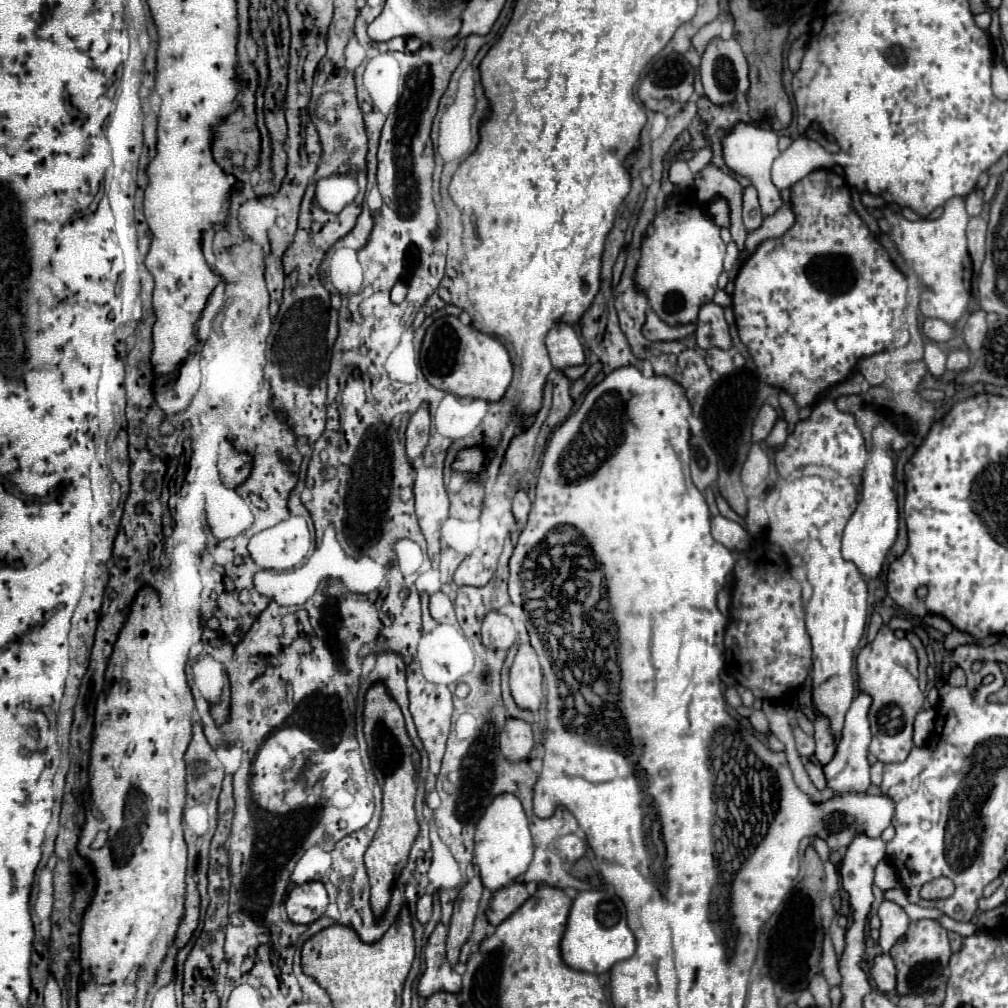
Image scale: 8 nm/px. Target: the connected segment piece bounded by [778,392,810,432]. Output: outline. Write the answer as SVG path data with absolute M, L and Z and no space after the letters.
M782 392L778 398L780 398L780 408L782 408L782 412L784 412L784 418L786 418L786 422L788 422L788 430L792 432L792 426L796 426L798 420L804 420L810 410L808 410L808 408L800 408L798 404L794 404L792 396L786 394L786 392Z

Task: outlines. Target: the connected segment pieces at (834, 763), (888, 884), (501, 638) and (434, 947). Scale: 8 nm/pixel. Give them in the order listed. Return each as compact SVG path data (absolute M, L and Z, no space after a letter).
M858 694L850 706L850 710L846 712L846 722L836 746L836 754L834 758L822 766L824 776L826 776L826 784L828 790L834 796L840 794L848 794L848 792L866 792L870 788L870 764L866 760L868 756L868 746L870 746L870 726L868 726L868 710L870 710L870 702L872 698L868 694Z
M882 860L882 862L876 866L874 884L876 884L880 890L888 890L888 888L900 886L900 880L896 878L896 872L894 872L894 868L890 866L888 860Z
M490 612L482 622L482 642L486 648L508 650L516 642L512 620L500 612Z
M440 922L432 936L428 938L424 958L426 958L426 972L420 978L418 984L418 994L428 998L436 992L448 992L448 994L458 994L462 988L462 978L456 974L446 960L446 934L448 928Z

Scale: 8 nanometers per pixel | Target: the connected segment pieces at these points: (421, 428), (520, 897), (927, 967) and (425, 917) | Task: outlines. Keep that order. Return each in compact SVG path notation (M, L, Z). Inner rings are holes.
M422 404L408 420L406 428L406 456L410 462L422 456L426 444L428 444L428 434L430 432L430 414L428 414L428 404Z
M514 882L514 884L506 886L506 888L500 888L498 892L494 892L492 902L488 906L488 922L492 926L498 926L514 910L518 910L526 900L528 900L528 892L526 892L524 884Z
M916 920L910 922L904 940L896 942L890 948L890 956L896 962L898 974L896 974L896 992L898 996L912 996L912 994L926 994L930 990L930 982L934 982L940 976L940 970L948 966L950 960L950 942L948 942L948 930L942 928L938 920Z
M424 894L416 904L416 918L420 924L426 924L430 920L430 914L432 914L432 896Z

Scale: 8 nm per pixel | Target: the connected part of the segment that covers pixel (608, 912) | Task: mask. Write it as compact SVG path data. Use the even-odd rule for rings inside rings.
M612 888L578 892L570 914L566 932L560 942L560 954L566 966L590 974L608 972L616 962L628 960L636 950L636 940L626 924L626 910Z

